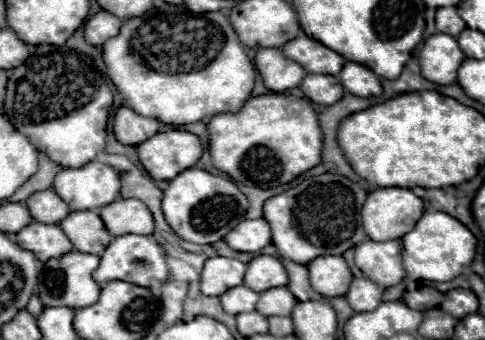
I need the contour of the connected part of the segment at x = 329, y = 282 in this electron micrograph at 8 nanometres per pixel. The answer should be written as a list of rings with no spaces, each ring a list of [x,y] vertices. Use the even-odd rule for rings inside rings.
[[[320,256],[308,264],[312,288],[326,296],[344,296],[352,282],[352,272],[342,256]]]

